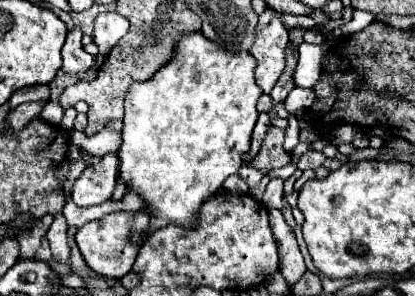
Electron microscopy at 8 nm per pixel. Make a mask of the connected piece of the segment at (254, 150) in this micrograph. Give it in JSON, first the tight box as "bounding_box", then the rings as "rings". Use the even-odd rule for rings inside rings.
{"bounding_box":[244,113,270,163],"rings":[[[260,113],[258,123],[256,123],[256,127],[254,127],[254,133],[252,133],[252,147],[250,147],[250,151],[246,153],[246,159],[244,159],[246,163],[250,163],[252,157],[258,155],[258,151],[260,151],[260,147],[262,147],[262,141],[264,141],[264,135],[266,135],[268,127],[270,127],[270,115],[268,115],[268,113]]]}

